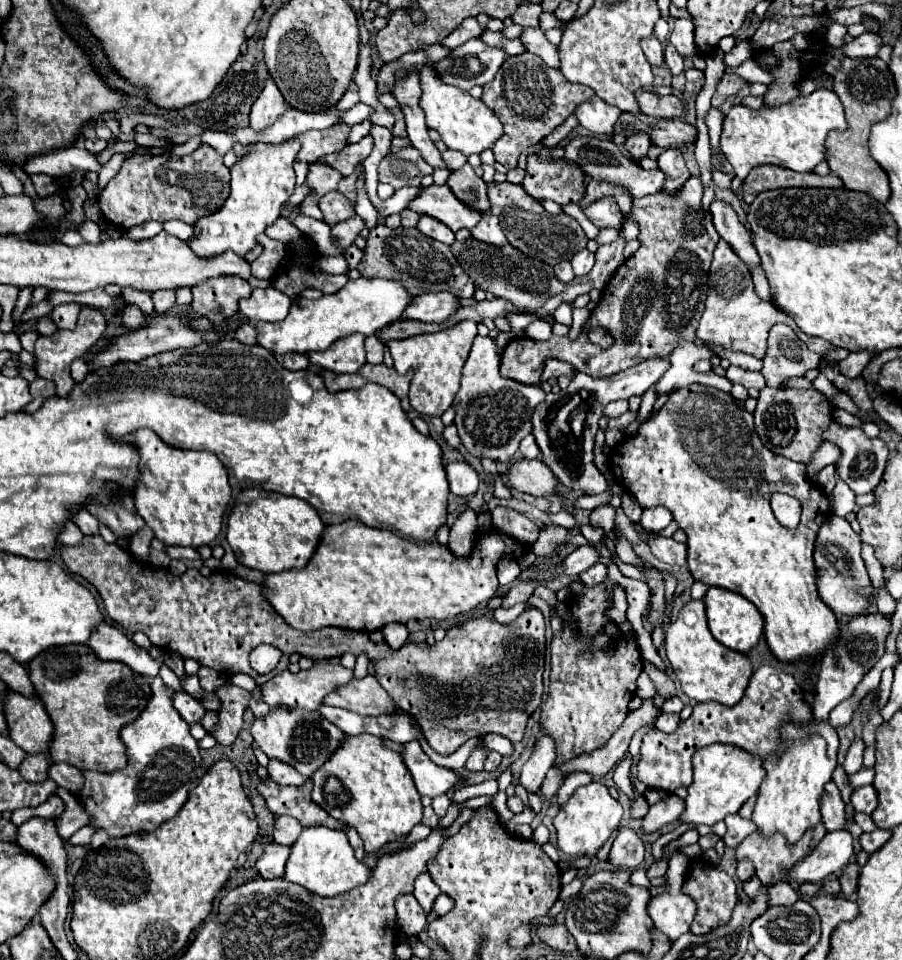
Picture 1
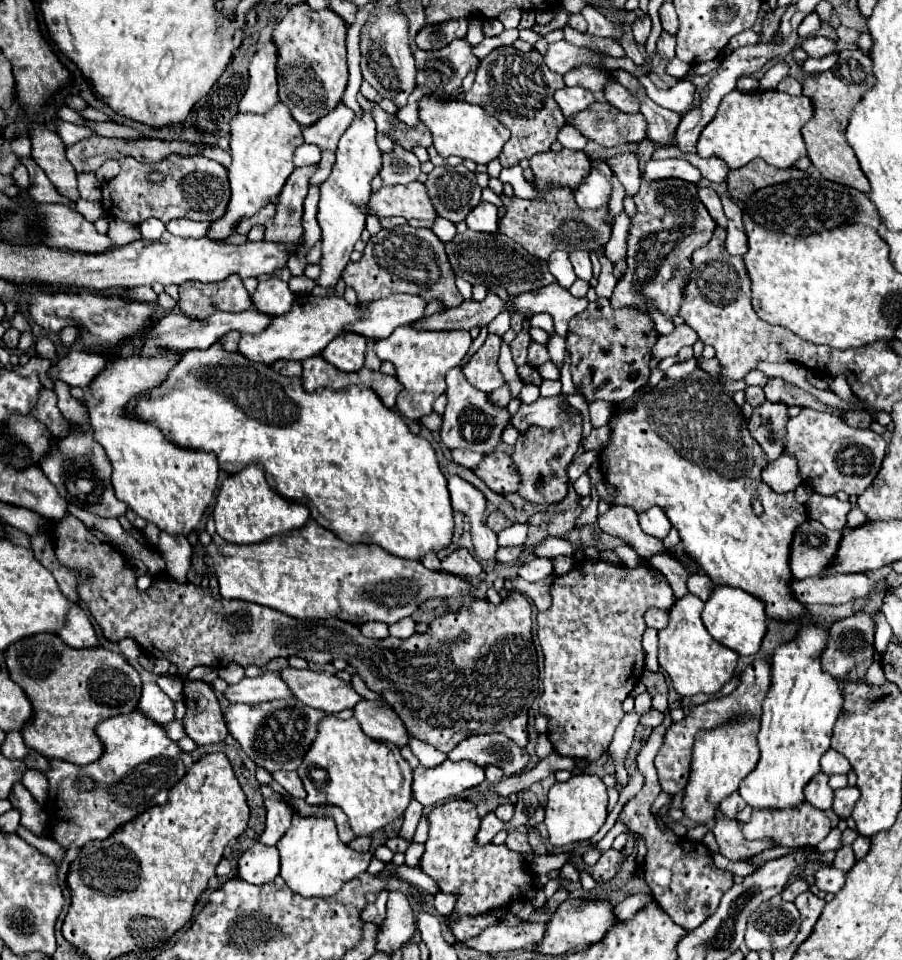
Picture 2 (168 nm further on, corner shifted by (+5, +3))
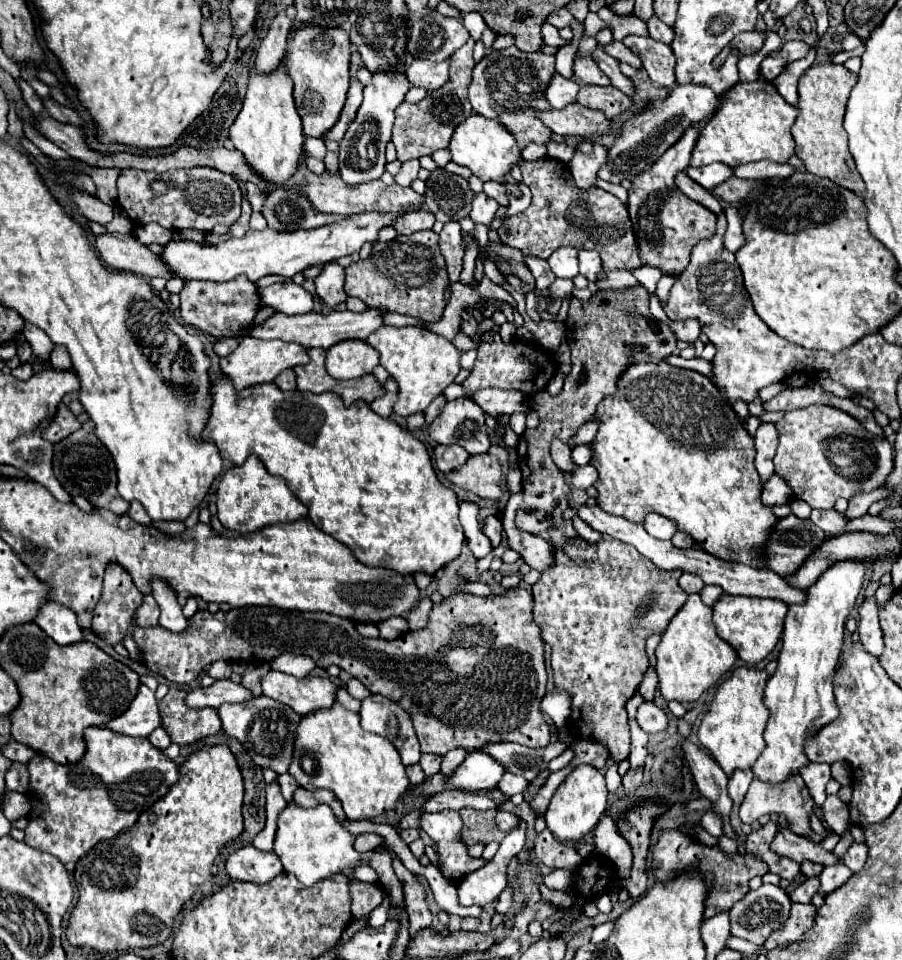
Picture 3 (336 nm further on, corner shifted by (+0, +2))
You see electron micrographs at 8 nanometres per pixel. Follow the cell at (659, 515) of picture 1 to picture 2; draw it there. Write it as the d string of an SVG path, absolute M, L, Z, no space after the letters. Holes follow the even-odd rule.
M660 507L646 509L644 513L638 515L638 521L640 521L640 527L642 527L644 533L648 533L652 537L658 537L658 539L664 539L668 535L670 527L672 527L666 513Z

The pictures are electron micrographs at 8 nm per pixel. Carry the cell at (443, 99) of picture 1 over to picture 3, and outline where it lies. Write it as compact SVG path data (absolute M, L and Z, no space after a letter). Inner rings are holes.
M471 114L463 124L457 126L449 150L453 154L455 164L467 166L483 182L493 180L505 184L513 164L521 160L521 150L517 146L517 140L511 136L511 132L503 124L499 124L499 120L489 120L479 114Z

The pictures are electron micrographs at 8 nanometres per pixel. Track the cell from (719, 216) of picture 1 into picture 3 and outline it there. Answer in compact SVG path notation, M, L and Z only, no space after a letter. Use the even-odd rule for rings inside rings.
M679 172L679 174L675 176L675 184L677 184L677 188L679 188L687 198L703 204L705 208L709 208L709 210L715 212L715 214L721 212L719 200L717 200L709 190L705 190L705 188L699 186L699 184L695 184L695 180L691 180L685 172Z

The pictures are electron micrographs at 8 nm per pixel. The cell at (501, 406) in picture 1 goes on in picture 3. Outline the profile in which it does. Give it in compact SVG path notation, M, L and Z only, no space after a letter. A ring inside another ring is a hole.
M467 398L447 402L441 414L429 424L429 436L437 444L459 444L469 454L483 454L491 448L485 414Z

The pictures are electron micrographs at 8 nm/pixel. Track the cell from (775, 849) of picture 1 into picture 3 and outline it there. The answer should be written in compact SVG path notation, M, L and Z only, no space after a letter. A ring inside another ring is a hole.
M791 776L791 780L787 780L787 784L777 784L775 788L771 788L769 784L763 784L761 780L753 780L747 794L745 794L745 800L741 802L739 816L741 816L743 824L753 824L755 820L759 820L765 814L783 814L787 818L791 832L797 832L801 836L809 836L811 834L809 816L813 812L813 806L815 806L815 802L811 800L801 776Z

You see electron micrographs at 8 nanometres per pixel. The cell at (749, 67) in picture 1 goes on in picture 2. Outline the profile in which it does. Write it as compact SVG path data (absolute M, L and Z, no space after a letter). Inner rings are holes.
M832 53L826 57L816 59L808 58L806 62L802 65L802 69L805 74L817 74L828 69L831 69L836 65L838 60L838 53Z

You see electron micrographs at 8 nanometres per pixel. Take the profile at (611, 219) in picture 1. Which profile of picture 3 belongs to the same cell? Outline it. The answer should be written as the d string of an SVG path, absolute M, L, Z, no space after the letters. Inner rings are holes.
M581 140L575 148L575 154L569 162L569 170L575 178L575 184L583 190L595 186L597 180L597 170L607 162L607 148L591 142L591 140Z

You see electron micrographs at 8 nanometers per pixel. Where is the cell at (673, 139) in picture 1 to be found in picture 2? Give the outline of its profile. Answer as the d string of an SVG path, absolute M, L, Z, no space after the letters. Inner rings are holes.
M592 103L574 117L574 127L604 147L640 143L648 137L648 123L640 113L622 113L610 103Z

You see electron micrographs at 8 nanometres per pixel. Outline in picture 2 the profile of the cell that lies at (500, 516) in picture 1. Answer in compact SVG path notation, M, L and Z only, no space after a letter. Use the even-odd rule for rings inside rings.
M500 509L492 511L492 513L486 517L486 523L488 523L488 527L490 527L494 533L500 533L502 529L506 529L506 527L512 525L512 521L510 521Z

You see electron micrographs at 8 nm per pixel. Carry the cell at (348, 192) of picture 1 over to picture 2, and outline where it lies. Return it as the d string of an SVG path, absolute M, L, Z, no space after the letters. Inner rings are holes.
M364 113L360 119L356 117L346 133L340 137L336 149L336 163L332 167L330 177L320 185L320 203L318 203L318 223L322 229L322 275L316 279L318 285L330 287L336 285L342 275L346 263L350 261L350 253L354 251L354 243L360 239L366 221L366 199L370 199L370 181L378 175L382 165L380 149L376 145L376 125L370 113Z

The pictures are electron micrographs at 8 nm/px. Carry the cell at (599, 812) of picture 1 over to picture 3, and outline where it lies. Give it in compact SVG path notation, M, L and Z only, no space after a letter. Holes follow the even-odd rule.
M581 764L561 782L561 786L553 794L543 818L547 822L547 828L553 832L553 836L559 838L561 842L565 842L565 840L579 842L593 832L593 828L601 820L605 808L607 808L607 786L605 786L603 774L593 766Z

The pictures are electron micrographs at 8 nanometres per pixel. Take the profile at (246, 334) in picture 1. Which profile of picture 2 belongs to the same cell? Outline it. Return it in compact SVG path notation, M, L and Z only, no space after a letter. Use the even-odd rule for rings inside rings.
M238 331L226 333L226 335L220 339L222 347L224 347L226 351L236 351L236 349L238 349L238 343L240 343L240 335L242 335L242 333L238 333Z

